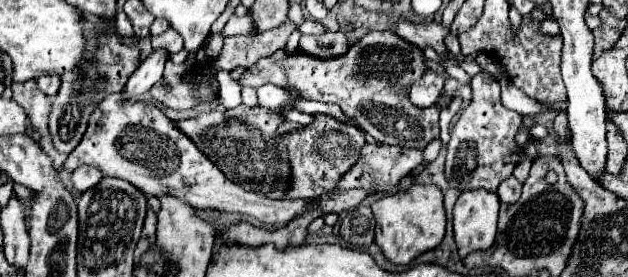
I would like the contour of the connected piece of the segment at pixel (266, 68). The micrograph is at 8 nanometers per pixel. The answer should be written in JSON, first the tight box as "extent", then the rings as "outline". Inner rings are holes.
{"extent":[239,30,451,148],"outline":[[[375,30],[357,40],[349,50],[335,58],[317,58],[301,50],[287,52],[277,50],[275,54],[257,60],[245,70],[239,84],[241,88],[263,84],[275,84],[281,88],[295,88],[303,98],[325,104],[337,104],[345,116],[357,122],[367,134],[383,144],[397,144],[409,148],[425,148],[433,138],[439,136],[439,112],[451,104],[451,96],[439,96],[437,104],[429,108],[411,106],[409,84],[429,72],[425,54],[419,46],[403,40],[393,30]]]}

